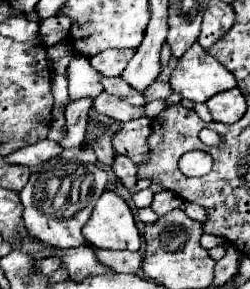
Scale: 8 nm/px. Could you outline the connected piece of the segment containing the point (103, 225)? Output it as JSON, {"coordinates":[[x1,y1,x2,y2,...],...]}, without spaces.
{"coordinates":[[105,190,97,200,89,222,83,228,83,236,95,248,135,252,141,246,131,208,111,190]]}

